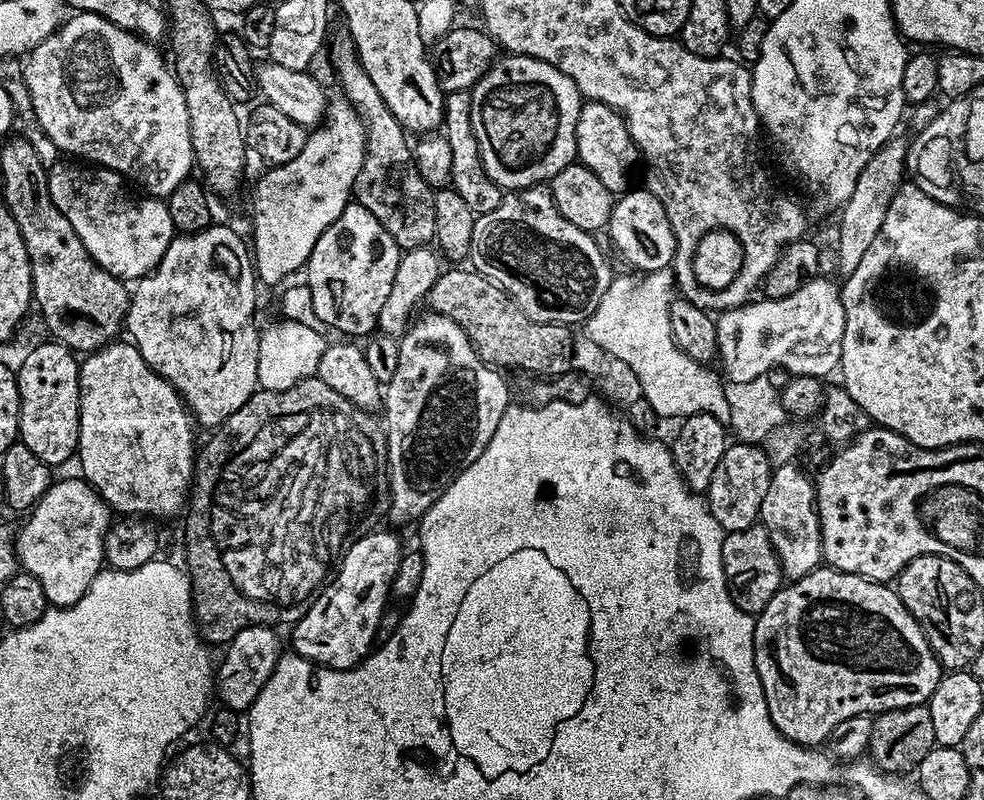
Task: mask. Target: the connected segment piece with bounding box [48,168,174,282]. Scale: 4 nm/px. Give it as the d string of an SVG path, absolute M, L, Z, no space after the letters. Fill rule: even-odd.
M102 168L102 180L98 184L48 185L54 206L66 214L66 222L74 226L74 234L82 238L82 246L86 246L90 258L119 280L139 280L155 270L162 254L166 254L174 238L167 203L147 194L140 194L135 200L128 193L129 185L120 173Z

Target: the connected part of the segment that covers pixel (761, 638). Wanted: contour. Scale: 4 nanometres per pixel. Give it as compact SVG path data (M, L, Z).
M827 566L815 568L810 574L785 583L774 594L774 598L770 598L770 602L766 602L764 609L756 616L754 662L758 670L758 678L762 678L766 706L770 710L770 718L774 722L774 726L778 726L778 730L787 740L805 746L823 745L832 735L834 726L838 726L838 722L846 722L846 718L854 718L858 714L879 714L899 708L927 704L942 675L940 660L934 654L934 650L930 650L930 642L926 642L926 634L922 634L918 622L912 617L910 610L906 610L906 606L900 601L895 587L888 584L875 584L873 580L867 580L854 574L846 574L837 568Z

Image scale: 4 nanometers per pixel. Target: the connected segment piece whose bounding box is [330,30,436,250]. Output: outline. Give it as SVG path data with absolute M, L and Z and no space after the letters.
M344 30L334 36L330 40L332 68L340 79L343 97L364 119L366 130L366 154L362 170L358 170L354 189L355 203L370 210L370 214L374 214L374 218L382 222L382 226L402 250L431 245L436 239L434 189L423 180L416 169L413 145L410 142L408 144L409 133L405 132L398 118L390 114L390 106L382 102L382 94L378 94L374 82L370 82L370 74L366 74L351 36Z

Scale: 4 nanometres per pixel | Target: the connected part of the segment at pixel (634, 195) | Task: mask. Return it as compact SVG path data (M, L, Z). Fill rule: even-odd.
M639 187L623 193L613 203L606 233L611 240L611 247L617 248L621 258L630 267L637 268L637 273L662 272L671 265L676 256L674 230L670 226L670 218L666 218L662 202L658 202L658 198L654 198L647 187Z

